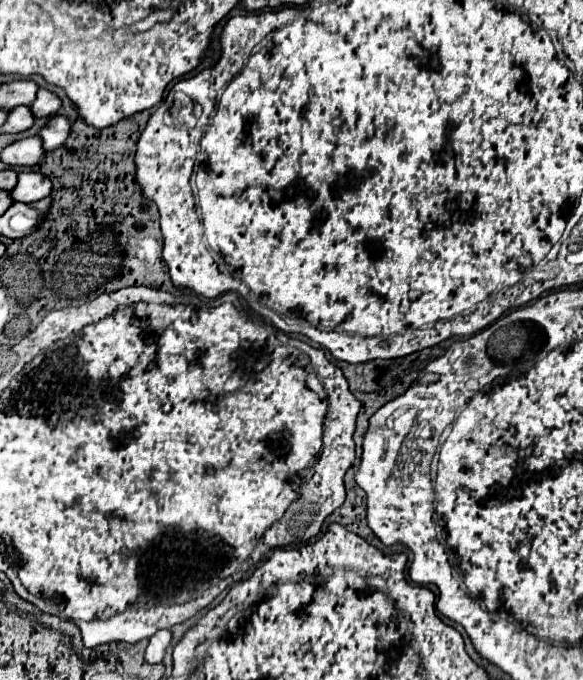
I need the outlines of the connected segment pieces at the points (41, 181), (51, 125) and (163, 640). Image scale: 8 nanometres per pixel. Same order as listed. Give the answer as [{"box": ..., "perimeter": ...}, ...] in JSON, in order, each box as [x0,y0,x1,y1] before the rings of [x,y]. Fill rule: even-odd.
[{"box":[10,171,50,203],"perimeter":[[[34,171],[18,173],[18,183],[10,191],[10,199],[20,203],[40,201],[48,195],[50,195],[50,181],[46,181],[46,177],[40,177],[40,173]]]},{"box":[38,115,70,151],"perimeter":[[[54,115],[50,117],[50,121],[38,131],[38,137],[42,139],[42,147],[44,151],[52,151],[58,145],[62,145],[66,141],[70,133],[70,121],[62,115]]]},{"box":[144,629,172,663],"perimeter":[[[166,629],[158,631],[156,635],[152,635],[150,643],[146,647],[146,653],[144,653],[144,661],[146,663],[162,663],[164,651],[170,645],[170,641],[172,641],[172,633],[166,631]]]}]

